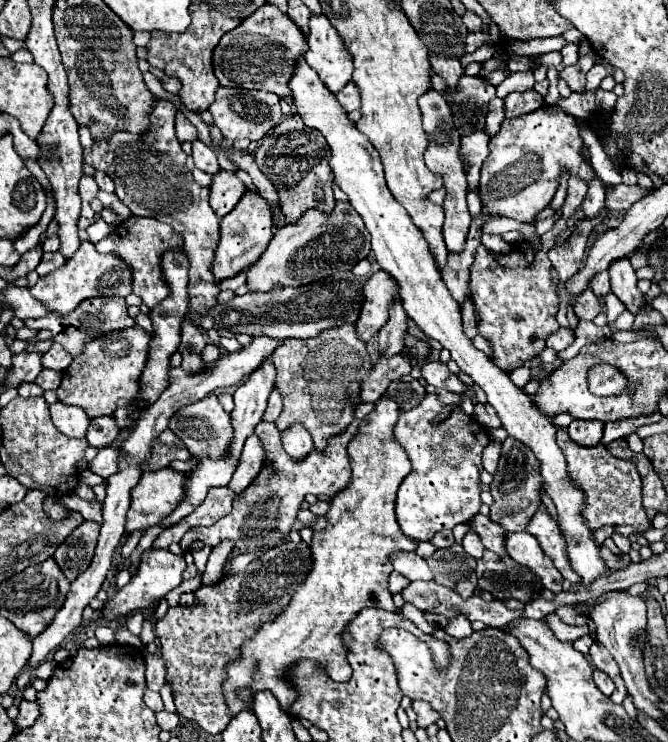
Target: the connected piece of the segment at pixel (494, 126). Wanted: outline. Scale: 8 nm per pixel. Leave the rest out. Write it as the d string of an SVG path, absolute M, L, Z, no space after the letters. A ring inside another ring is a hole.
M495 97L491 103L489 103L489 113L487 113L487 125L485 125L485 133L489 137L497 135L501 123L505 119L505 105L503 105L503 99Z

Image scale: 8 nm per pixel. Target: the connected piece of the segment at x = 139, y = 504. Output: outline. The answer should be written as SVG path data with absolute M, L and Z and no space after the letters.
M169 467L161 471L145 471L131 491L131 507L127 511L127 533L145 531L169 515L185 495L185 473Z

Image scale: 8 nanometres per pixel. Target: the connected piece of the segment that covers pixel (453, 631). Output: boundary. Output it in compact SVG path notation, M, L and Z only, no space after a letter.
M457 615L455 619L449 621L449 625L445 627L445 633L449 633L455 639L465 639L465 637L469 637L473 633L473 629L471 629L471 623L469 623L467 617Z

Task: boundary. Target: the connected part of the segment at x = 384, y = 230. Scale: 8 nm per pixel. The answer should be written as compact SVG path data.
M297 59L297 67L293 71L293 79L289 79L289 89L297 107L297 115L303 119L303 123L311 129L317 129L323 133L331 147L331 169L335 173L335 183L341 187L343 193L349 195L351 205L355 211L361 215L365 221L365 227L371 233L371 243L373 243L373 253L375 259L381 267L381 271L387 271L397 287L399 295L403 301L403 307L407 315L417 323L417 327L429 335L431 339L439 341L449 353L451 359L459 365L459 369L473 379L475 385L479 385L485 395L489 405L497 411L497 417L501 419L503 427L507 433L521 443L525 443L541 461L541 475L545 479L545 489L547 495L555 501L557 511L559 511L559 527L563 531L563 537L567 541L567 553L573 569L581 575L581 583L589 585L593 579L599 575L607 573L609 569L599 557L599 545L593 543L591 539L591 529L581 517L581 511L585 509L585 495L571 483L567 475L567 463L561 453L561 449L555 443L555 427L549 417L545 417L533 403L533 399L521 391L519 387L513 385L509 375L495 367L495 363L483 353L477 351L471 345L471 339L465 337L463 333L463 323L461 323L461 309L449 295L441 273L435 265L433 255L429 253L427 241L421 235L421 229L415 227L411 221L409 213L395 201L395 197L387 191L385 177L383 177L383 165L381 159L371 147L369 139L355 127L353 121L347 119L345 109L339 105L335 95L321 83L317 71L313 71L305 59Z

